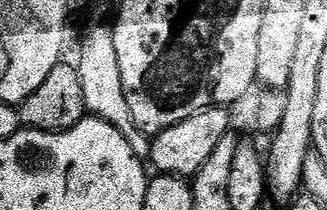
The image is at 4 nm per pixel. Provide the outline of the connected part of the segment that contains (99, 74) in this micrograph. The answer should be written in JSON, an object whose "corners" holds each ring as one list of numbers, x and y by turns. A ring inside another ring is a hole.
{"corners":[[107,24,92,28,76,58,78,76,84,85,84,105,93,118,108,121,108,125,120,129,135,153,146,157,149,156,152,139,138,128,136,121,132,121,132,109,128,109,128,101,124,97,124,81,120,81,120,60,116,56,113,28]]}

